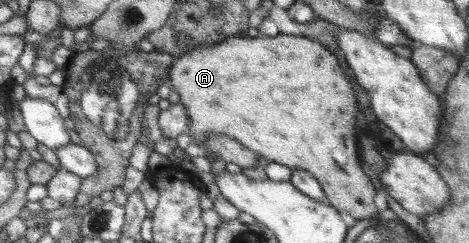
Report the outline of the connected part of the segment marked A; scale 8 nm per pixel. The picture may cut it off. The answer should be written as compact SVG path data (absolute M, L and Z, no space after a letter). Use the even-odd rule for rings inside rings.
M278 34L274 37L236 37L230 36L226 41L220 42L210 47L196 47L192 51L181 54L180 58L175 58L170 67L168 75L168 84L172 90L175 90L180 96L180 102L184 104L190 117L190 136L201 142L205 142L205 136L208 133L226 134L226 136L237 139L246 146L249 150L256 152L264 157L268 162L278 163L289 167L291 170L302 169L308 171L320 183L325 194L325 200L332 205L336 210L346 210L350 216L356 219L365 219L373 217L376 214L376 206L374 202L374 185L371 178L362 170L360 160L358 160L357 140L354 138L354 124L356 124L356 94L352 90L352 84L348 82L346 74L342 72L340 64L336 62L334 54L329 52L324 46L318 42L310 40L304 36L295 36L290 34Z

